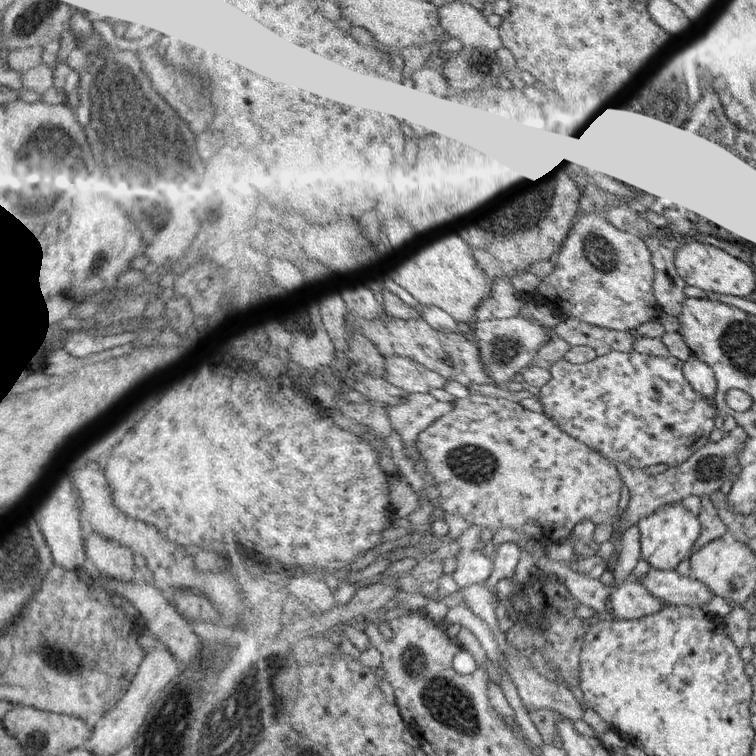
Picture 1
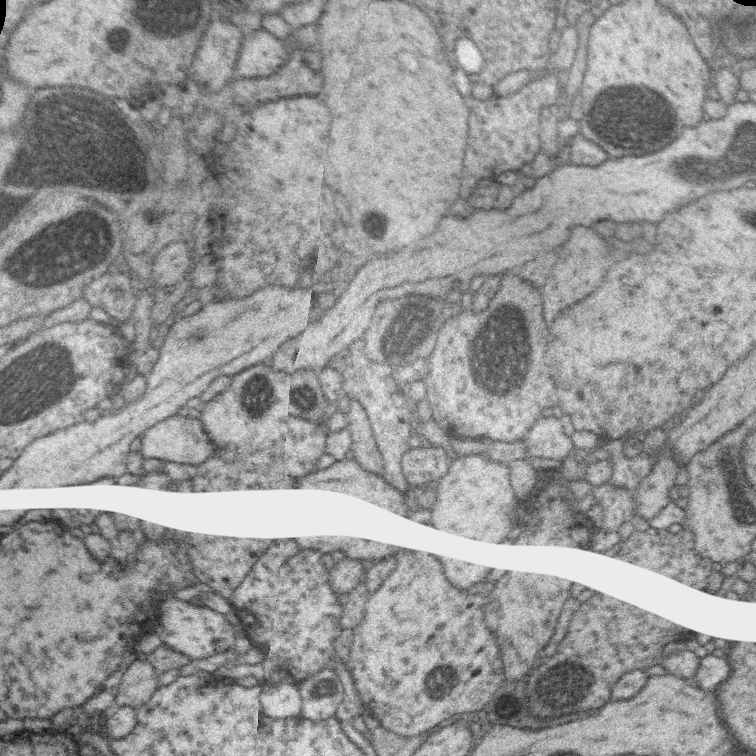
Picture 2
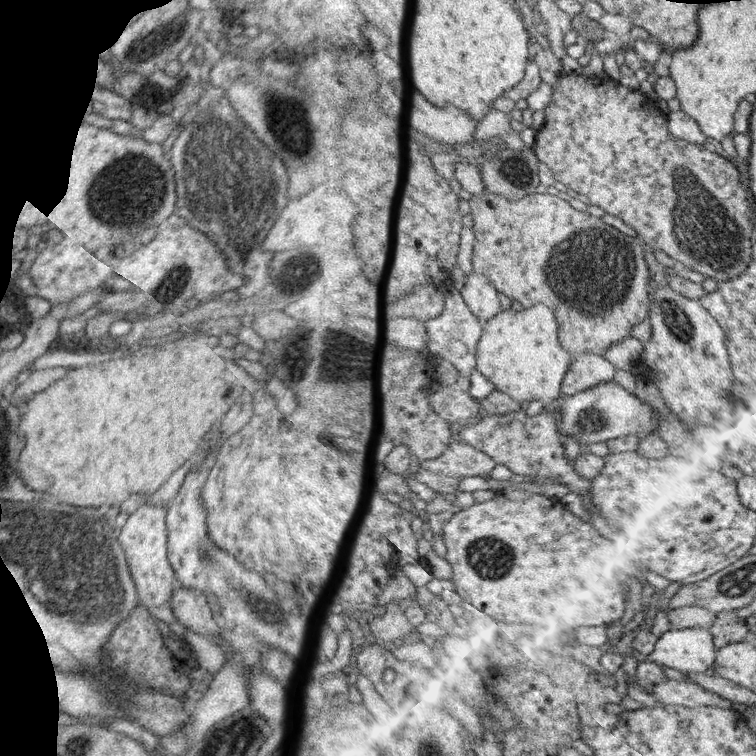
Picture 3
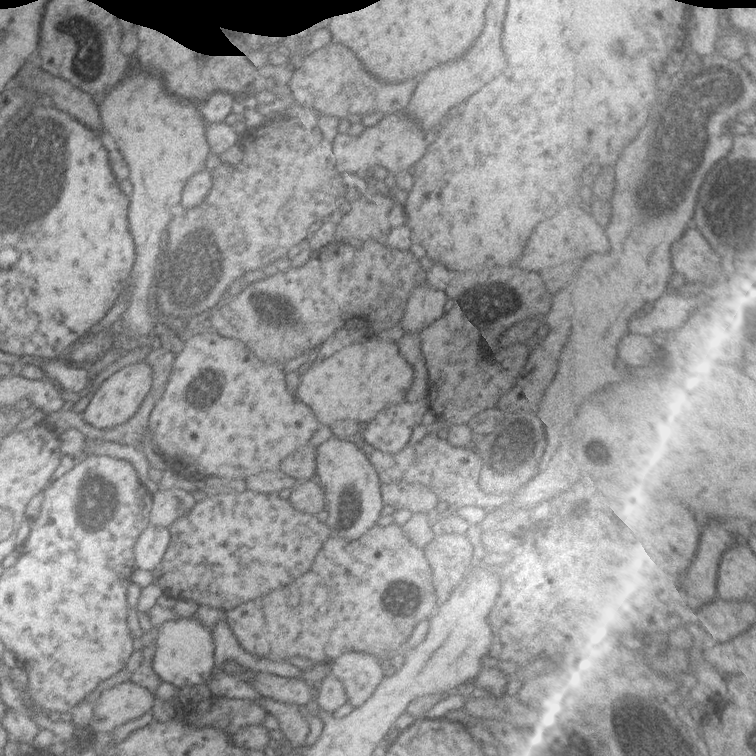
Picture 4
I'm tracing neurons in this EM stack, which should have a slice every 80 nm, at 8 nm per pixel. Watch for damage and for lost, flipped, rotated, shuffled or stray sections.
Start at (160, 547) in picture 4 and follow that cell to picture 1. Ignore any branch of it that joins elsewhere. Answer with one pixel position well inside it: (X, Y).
(700, 374)

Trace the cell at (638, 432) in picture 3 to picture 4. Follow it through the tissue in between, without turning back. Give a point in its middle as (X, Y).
(351, 488)

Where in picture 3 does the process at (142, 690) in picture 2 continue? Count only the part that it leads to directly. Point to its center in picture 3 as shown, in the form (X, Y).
(739, 662)

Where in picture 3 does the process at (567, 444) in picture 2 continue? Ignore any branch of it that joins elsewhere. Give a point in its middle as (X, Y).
(483, 300)

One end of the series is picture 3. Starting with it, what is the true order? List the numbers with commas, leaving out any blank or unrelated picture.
3, 1, 4, 2

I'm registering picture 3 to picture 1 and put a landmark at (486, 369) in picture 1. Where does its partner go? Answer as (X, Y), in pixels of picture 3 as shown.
(546, 456)

